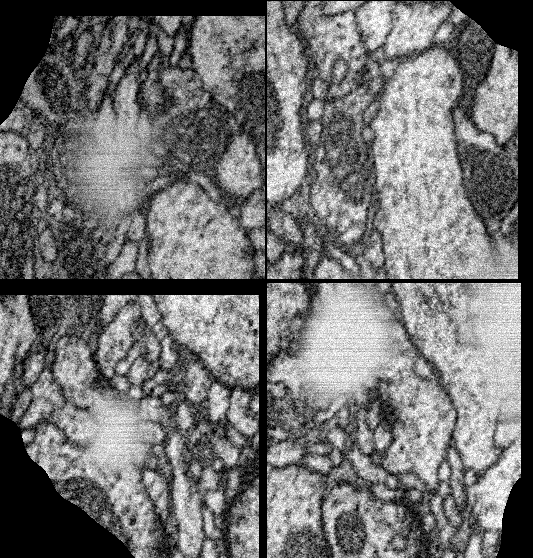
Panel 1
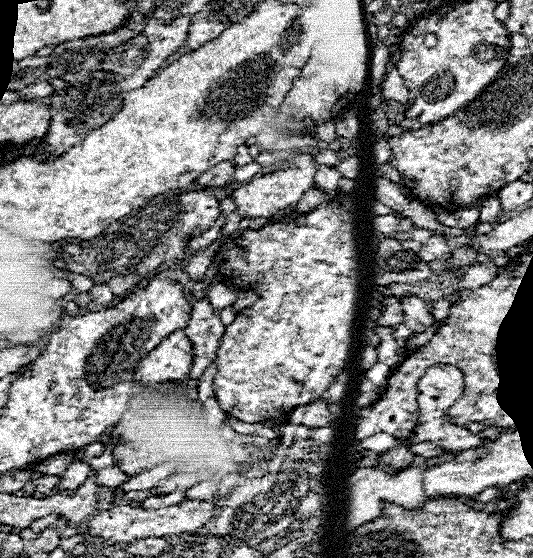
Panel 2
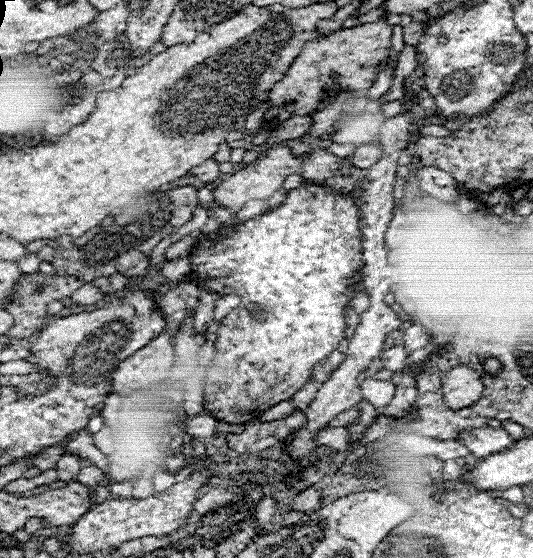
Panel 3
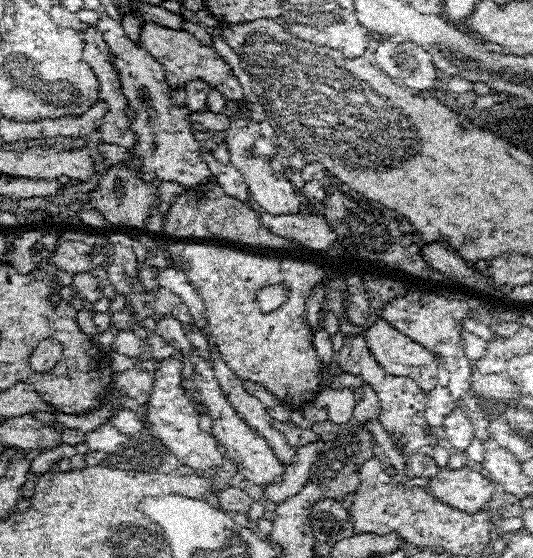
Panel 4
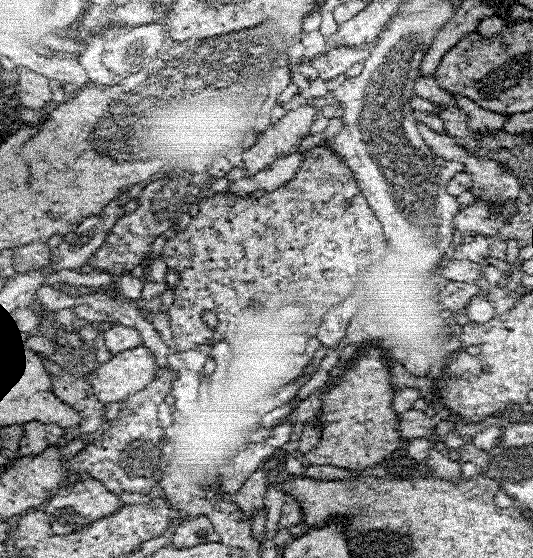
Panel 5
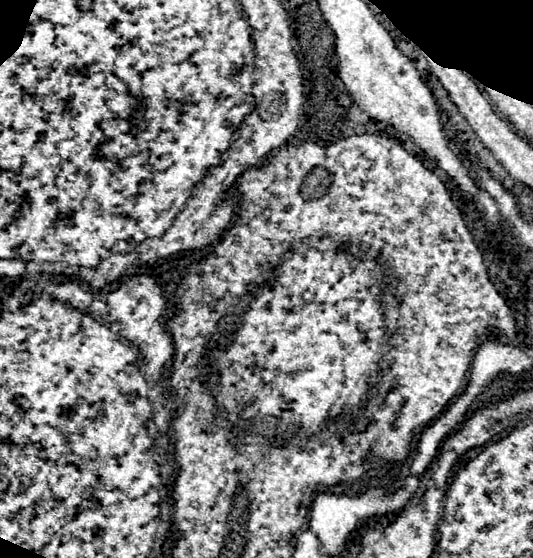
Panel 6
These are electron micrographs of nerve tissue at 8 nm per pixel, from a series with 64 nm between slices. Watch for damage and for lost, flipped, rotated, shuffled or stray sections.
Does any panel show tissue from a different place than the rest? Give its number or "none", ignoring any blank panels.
6

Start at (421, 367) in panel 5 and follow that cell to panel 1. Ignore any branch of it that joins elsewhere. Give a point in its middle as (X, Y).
(137, 371)

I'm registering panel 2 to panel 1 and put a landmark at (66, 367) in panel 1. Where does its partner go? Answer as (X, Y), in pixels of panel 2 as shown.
(383, 424)

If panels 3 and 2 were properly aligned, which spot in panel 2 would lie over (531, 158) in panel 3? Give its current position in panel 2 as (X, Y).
(513, 158)

